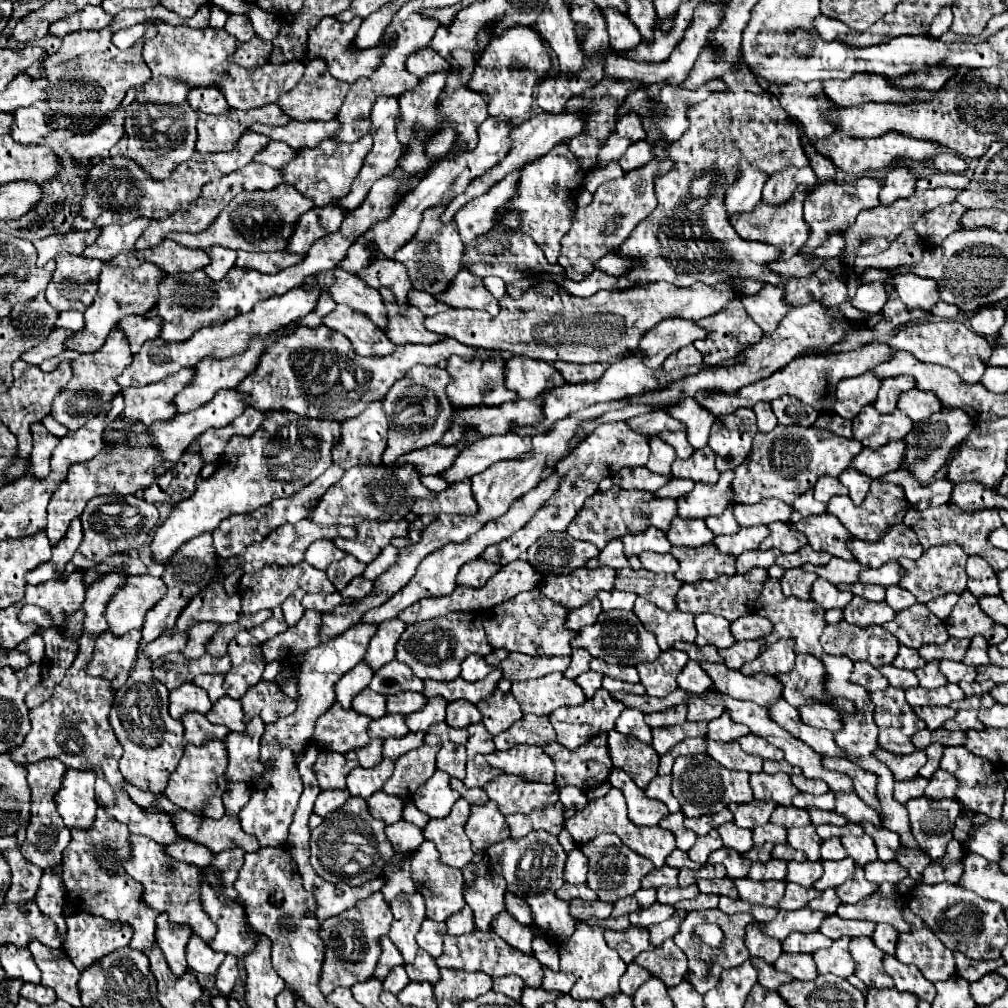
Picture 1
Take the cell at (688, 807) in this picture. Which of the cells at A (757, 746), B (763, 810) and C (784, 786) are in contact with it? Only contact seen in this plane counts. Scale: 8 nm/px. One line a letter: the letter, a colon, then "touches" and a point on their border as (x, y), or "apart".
A: apart
B: touches (740, 803)
C: touches (750, 787)

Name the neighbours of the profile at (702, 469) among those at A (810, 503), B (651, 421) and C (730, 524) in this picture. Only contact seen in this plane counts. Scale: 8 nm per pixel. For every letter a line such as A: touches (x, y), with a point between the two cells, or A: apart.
A: apart
B: apart
C: apart

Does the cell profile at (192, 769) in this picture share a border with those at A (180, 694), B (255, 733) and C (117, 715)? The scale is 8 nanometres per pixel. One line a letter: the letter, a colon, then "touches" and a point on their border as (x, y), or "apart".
A: apart
B: touches (226, 761)
C: touches (175, 768)

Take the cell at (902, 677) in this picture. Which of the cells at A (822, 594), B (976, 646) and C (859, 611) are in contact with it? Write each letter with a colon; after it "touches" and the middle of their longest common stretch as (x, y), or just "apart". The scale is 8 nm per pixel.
A: apart
B: apart
C: apart

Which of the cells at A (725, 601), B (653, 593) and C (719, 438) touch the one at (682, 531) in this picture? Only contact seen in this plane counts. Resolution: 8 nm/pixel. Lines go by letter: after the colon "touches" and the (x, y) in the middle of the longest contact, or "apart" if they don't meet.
A: apart
B: apart
C: apart

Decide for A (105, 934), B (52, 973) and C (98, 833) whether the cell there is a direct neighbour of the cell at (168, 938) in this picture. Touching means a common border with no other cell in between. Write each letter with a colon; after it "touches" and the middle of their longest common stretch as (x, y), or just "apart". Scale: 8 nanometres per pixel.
A: apart
B: apart
C: touches (154, 928)

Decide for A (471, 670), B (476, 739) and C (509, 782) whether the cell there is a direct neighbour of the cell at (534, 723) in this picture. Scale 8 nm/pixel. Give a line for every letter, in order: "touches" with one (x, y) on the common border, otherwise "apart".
A: apart
B: touches (493, 742)
C: apart

